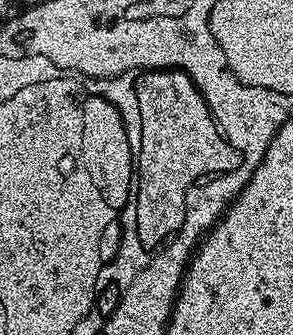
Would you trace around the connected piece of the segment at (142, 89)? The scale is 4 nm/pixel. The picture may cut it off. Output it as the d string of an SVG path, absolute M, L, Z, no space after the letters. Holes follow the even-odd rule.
M145 70L136 79L132 81L133 96L135 99L141 96L141 112L161 112L161 136L145 136L145 152L135 152L138 174L145 176L145 168L161 164L165 152L173 152L173 156L169 156L169 160L173 160L173 176L197 176L201 168L213 168L209 156L217 156L213 144L217 144L221 129L213 132L217 121L193 79L180 70ZM153 156L157 156L157 160L153 160Z

